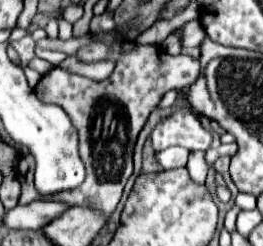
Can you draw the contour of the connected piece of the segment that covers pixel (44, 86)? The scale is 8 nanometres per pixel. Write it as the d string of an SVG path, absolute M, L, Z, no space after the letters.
M130 27L114 29L116 35L114 45L108 45L98 37L92 37L90 43L76 53L78 61L84 63L104 59L114 61L116 63L114 73L106 81L92 81L88 77L64 69L52 69L34 87L36 95L42 101L56 103L70 115L80 135L80 157L86 165L86 181L82 183L82 187L50 195L50 199L62 201L70 207L74 205L90 207L100 211L104 217L110 217L114 213L122 197L124 185L132 175L132 149L148 115L152 113L152 109L158 105L158 101L166 91L190 87L200 73L200 61L196 57L186 53L170 55L160 45L134 43L134 49L122 51L128 29Z

